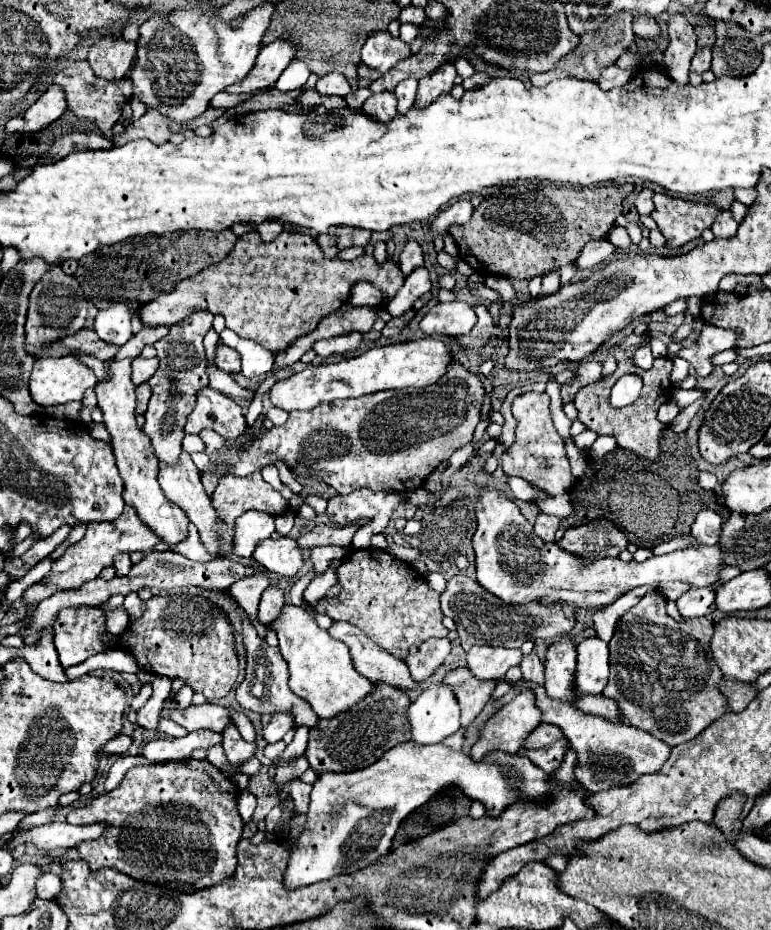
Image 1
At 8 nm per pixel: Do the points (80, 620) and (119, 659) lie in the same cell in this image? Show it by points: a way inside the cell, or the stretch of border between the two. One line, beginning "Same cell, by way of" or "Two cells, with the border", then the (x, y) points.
Two cells, with the border (65, 670), (70, 668), (70, 666), (81, 664), (90, 656), (94, 656), (94, 654), (107, 651), (109, 647)

